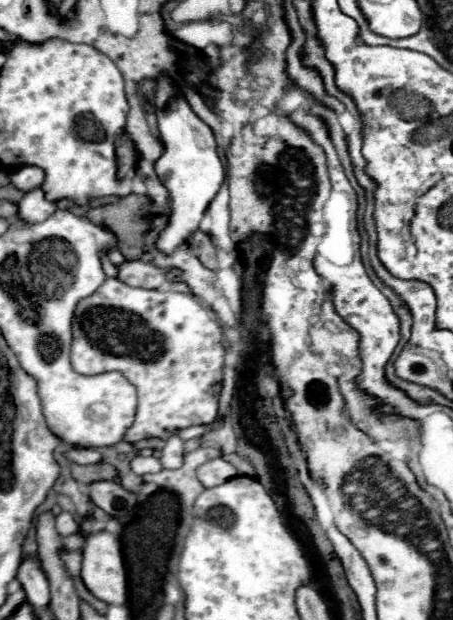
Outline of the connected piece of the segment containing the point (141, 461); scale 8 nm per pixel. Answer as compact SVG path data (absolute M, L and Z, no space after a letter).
M135 457L133 461L131 461L131 469L137 473L137 475L147 475L147 473L157 473L157 471L161 471L163 469L163 465L161 465L161 461L157 459L157 457Z

